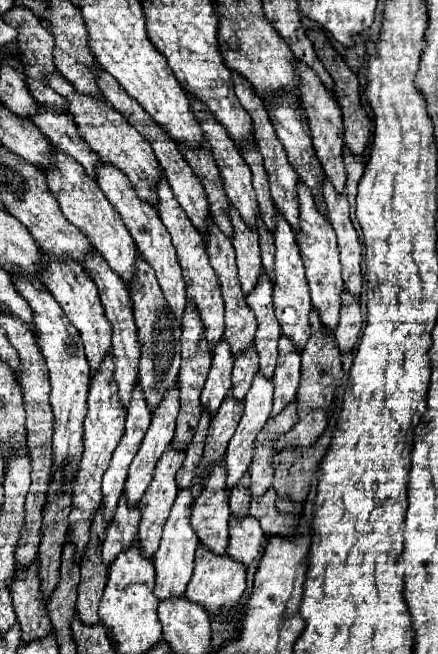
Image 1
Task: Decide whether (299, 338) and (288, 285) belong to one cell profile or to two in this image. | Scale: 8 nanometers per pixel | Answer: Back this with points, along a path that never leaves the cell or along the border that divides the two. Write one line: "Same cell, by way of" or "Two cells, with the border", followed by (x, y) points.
Same cell, by way of (302, 318)

